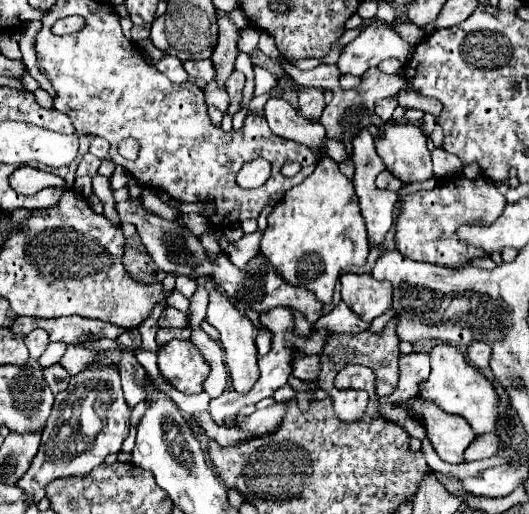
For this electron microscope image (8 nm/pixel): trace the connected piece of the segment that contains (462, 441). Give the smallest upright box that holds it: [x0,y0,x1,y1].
[402,397,476,463]

